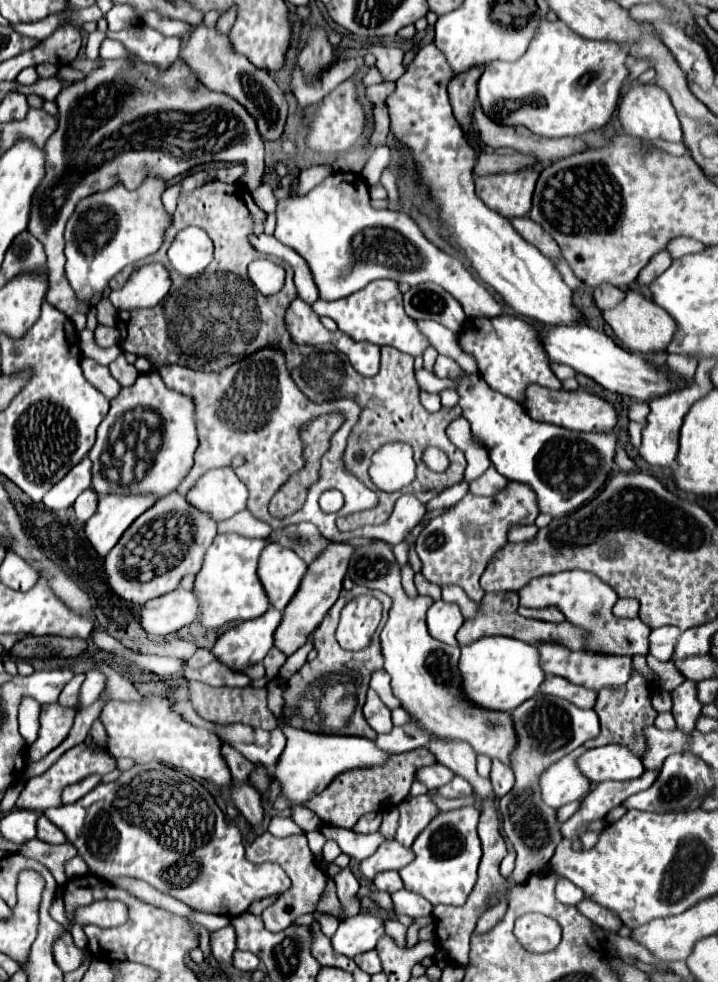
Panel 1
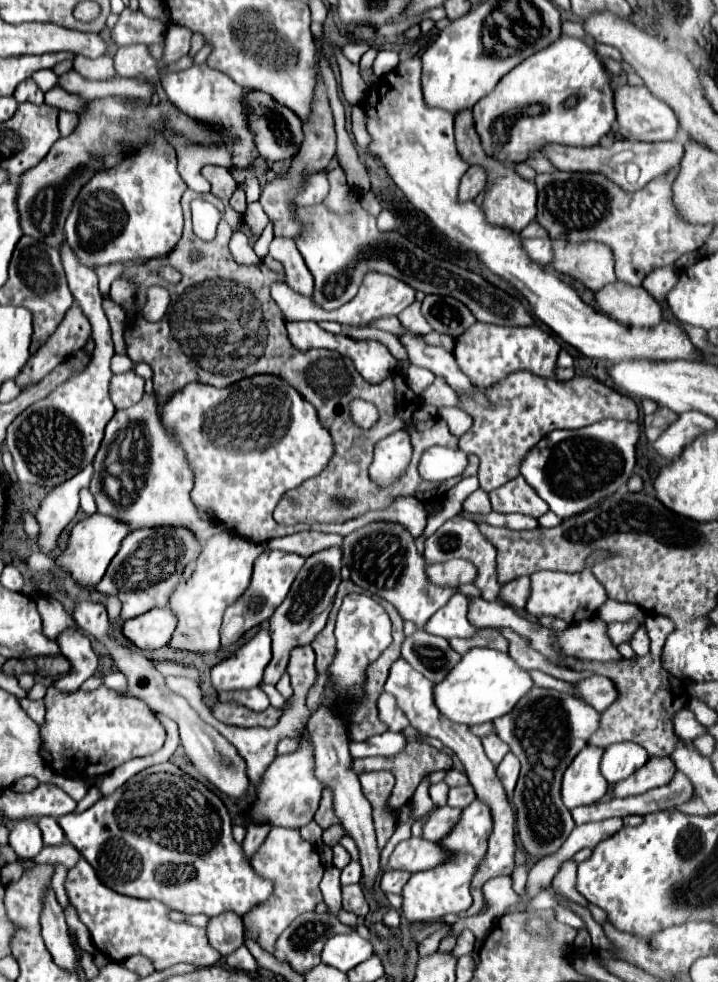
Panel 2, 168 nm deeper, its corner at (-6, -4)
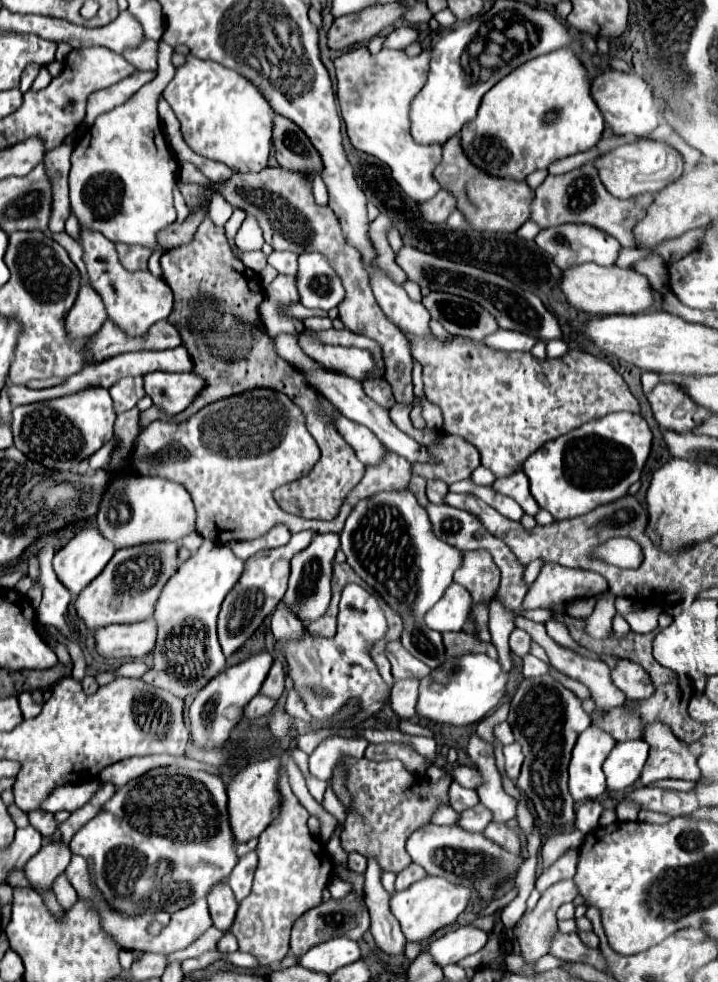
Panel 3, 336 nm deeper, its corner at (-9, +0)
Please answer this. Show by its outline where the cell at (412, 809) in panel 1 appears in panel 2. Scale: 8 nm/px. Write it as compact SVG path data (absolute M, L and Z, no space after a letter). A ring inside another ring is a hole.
M451 806L437 808L423 828L423 838L433 840L433 842L443 840L453 830L453 826L459 822L459 818L461 818L461 810L457 808L451 808Z

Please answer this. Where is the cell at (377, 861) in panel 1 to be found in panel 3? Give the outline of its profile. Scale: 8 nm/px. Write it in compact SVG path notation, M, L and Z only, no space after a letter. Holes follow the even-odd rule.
M422 826L408 838L406 852L412 862L422 866L430 876L444 876L450 882L476 888L486 900L494 896L494 890L500 882L514 878L524 862L522 856L514 856L500 846L494 846L494 842L490 842L482 834L472 834L458 826Z

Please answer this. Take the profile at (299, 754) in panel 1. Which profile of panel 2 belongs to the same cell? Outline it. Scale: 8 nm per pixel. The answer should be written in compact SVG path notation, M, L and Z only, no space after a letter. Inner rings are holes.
M305 736L301 740L301 748L293 754L279 754L271 766L263 772L261 784L257 788L255 800L249 810L245 810L243 818L249 824L271 824L271 826L283 826L283 828L301 828L313 820L313 814L319 806L323 786L319 784L315 776L315 756L313 756L313 744L311 738Z

